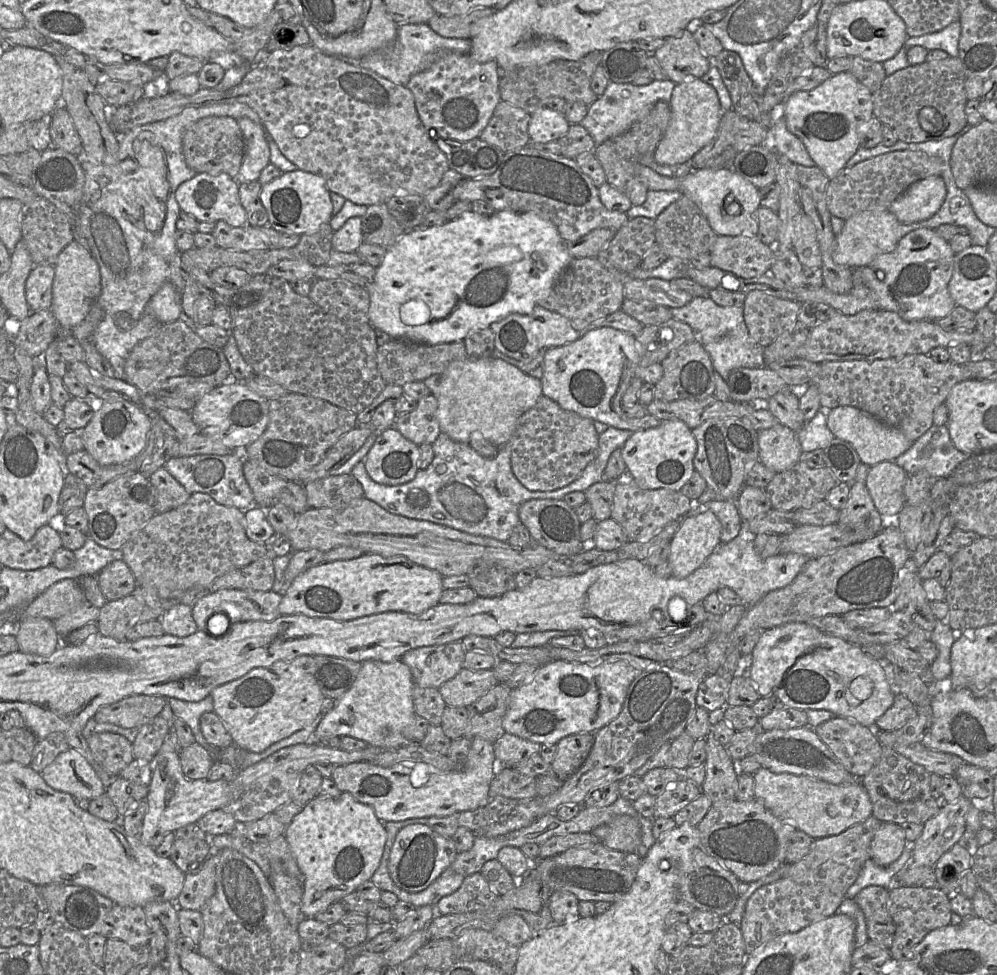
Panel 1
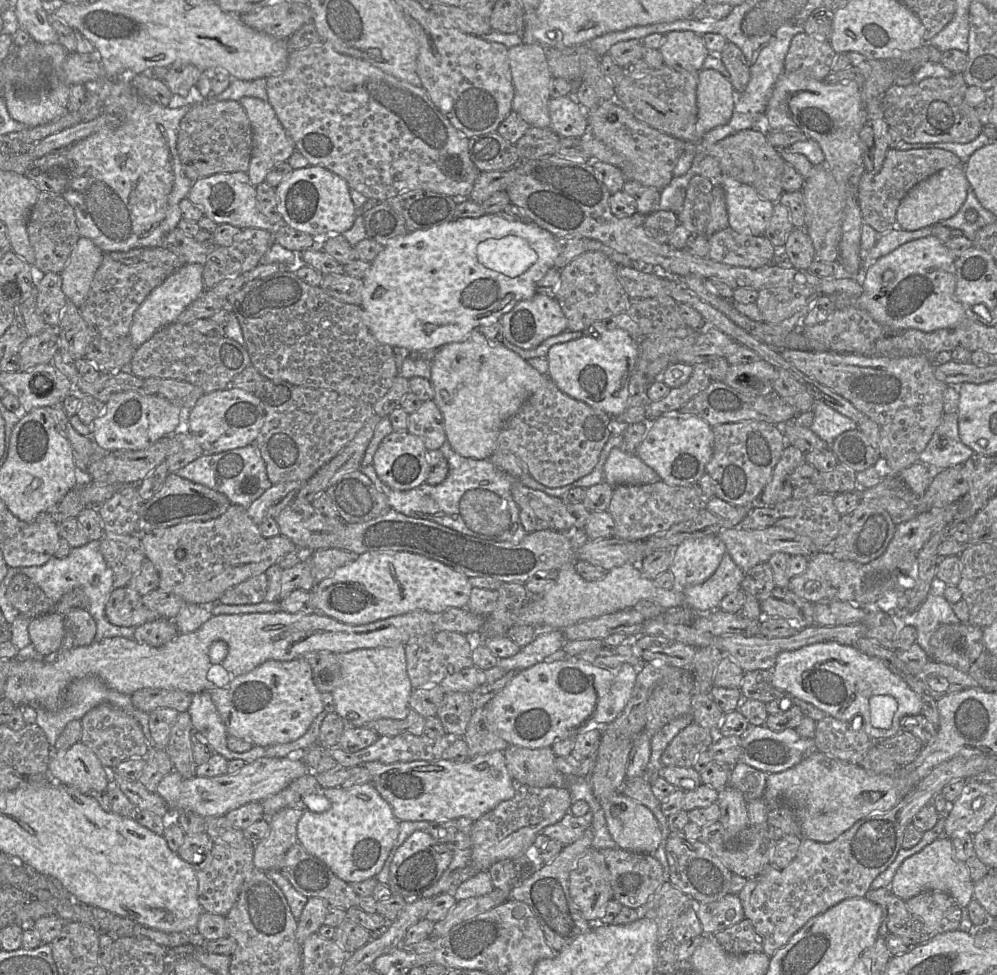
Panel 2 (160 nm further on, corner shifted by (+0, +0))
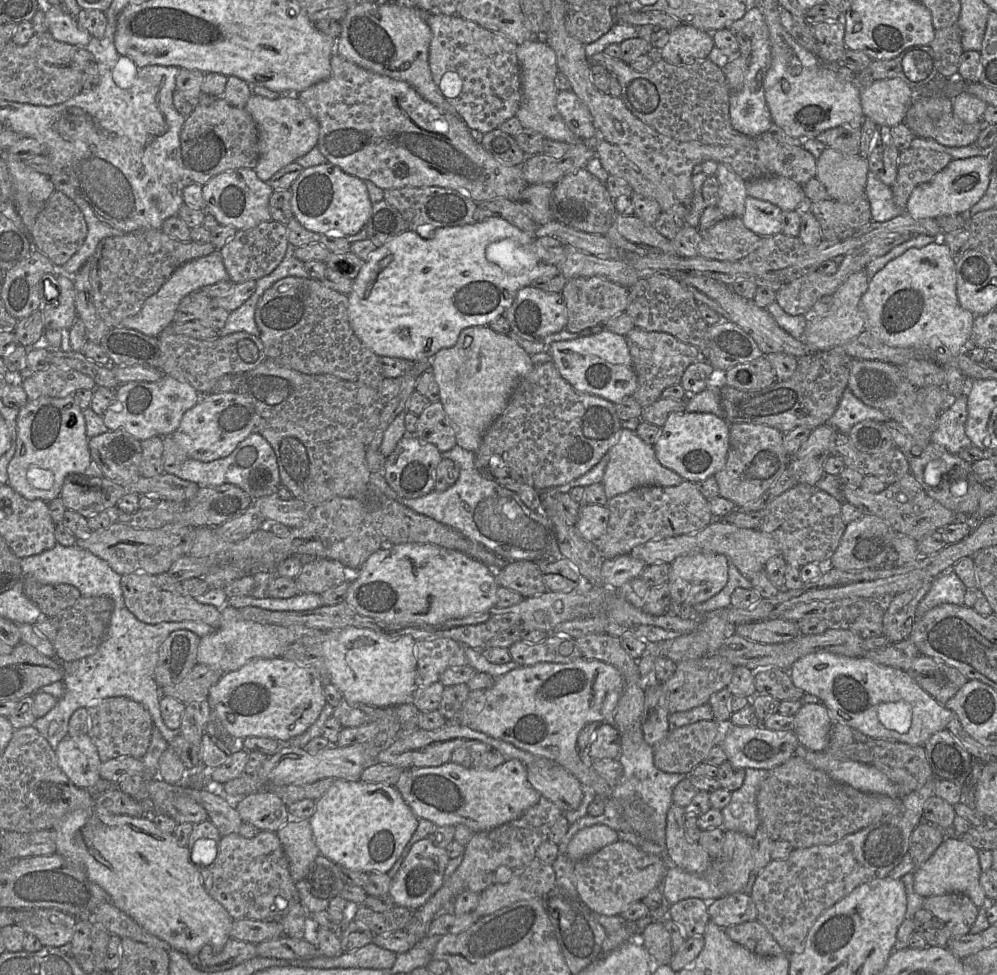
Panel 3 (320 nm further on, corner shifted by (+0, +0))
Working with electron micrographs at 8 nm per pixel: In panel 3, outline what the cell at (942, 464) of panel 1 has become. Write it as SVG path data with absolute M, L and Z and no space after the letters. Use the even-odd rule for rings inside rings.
M966 394L958 397L955 403L938 417L937 426L931 436L931 442L956 455L972 446L965 433L967 400Z

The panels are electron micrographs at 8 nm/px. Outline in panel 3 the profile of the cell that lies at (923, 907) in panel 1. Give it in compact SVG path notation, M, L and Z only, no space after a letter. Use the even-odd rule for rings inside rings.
M962 893L929 896L922 907L945 924L952 938L969 934L979 912L974 902Z

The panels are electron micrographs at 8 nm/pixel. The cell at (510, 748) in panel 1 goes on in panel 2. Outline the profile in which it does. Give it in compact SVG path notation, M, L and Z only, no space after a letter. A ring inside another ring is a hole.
M510 745L503 751L503 753L507 770L516 782L522 785L539 788L549 786L567 787L567 784L563 785L565 775L555 768L554 760L556 755L552 752L550 747L528 749Z

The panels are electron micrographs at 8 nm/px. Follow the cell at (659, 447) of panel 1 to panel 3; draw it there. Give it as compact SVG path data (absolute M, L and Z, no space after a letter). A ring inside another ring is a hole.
M682 412L671 413L661 427L660 435L653 445L659 463L684 480L700 482L714 476L726 462L729 447L729 426L725 418L713 413Z

